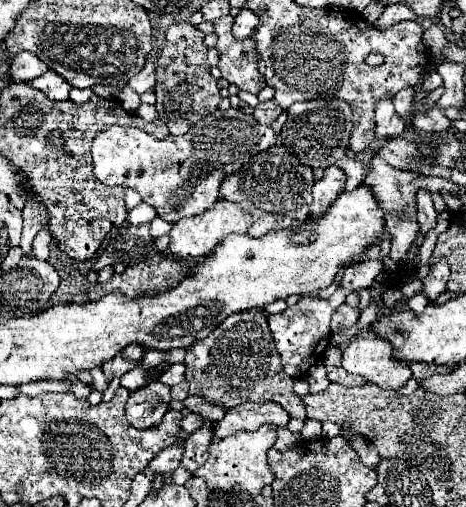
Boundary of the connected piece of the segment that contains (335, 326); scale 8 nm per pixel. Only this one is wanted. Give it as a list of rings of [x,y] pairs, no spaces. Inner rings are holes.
[[[347,303],[339,305],[337,311],[333,313],[333,319],[331,319],[331,333],[341,333],[341,331],[347,331],[349,327],[353,327],[355,323],[359,321],[359,309],[353,309],[349,307]]]

